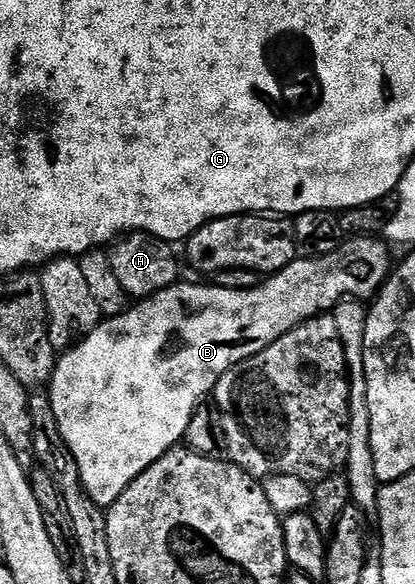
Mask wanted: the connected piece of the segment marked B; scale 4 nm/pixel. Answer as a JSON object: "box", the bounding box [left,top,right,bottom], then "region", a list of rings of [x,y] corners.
{"box":[47,237,391,509],"region":[[[349,237],[331,253],[294,259],[282,271],[274,271],[268,277],[262,278],[258,286],[253,289],[225,289],[216,285],[204,287],[201,283],[178,281],[172,287],[155,293],[149,299],[134,302],[121,315],[102,318],[101,323],[90,335],[85,336],[80,340],[79,345],[70,347],[58,358],[53,377],[47,384],[47,394],[55,409],[55,421],[59,421],[59,433],[63,433],[63,441],[79,465],[79,473],[83,477],[83,485],[89,496],[100,507],[107,509],[123,493],[123,489],[127,485],[131,485],[131,481],[135,481],[135,477],[139,477],[139,473],[143,473],[143,469],[147,469],[155,461],[159,461],[159,457],[163,457],[163,453],[167,453],[172,447],[178,446],[184,440],[185,430],[189,424],[189,418],[193,416],[193,410],[199,401],[214,394],[223,373],[227,373],[235,365],[247,361],[247,357],[255,357],[255,353],[267,349],[267,345],[279,341],[279,337],[283,337],[283,333],[291,333],[291,329],[295,329],[299,324],[305,323],[317,315],[332,312],[338,303],[365,301],[376,296],[391,274],[389,250],[391,250],[390,244],[381,237]]]}

